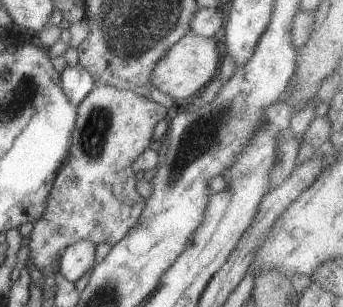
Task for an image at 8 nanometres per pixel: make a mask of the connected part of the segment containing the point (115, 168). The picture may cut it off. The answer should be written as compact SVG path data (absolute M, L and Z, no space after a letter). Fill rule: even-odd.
M100 85L93 87L87 95L76 105L76 118L74 128L72 129L71 145L69 153L65 157L64 164L58 169L57 175L54 177L53 185L48 193L45 211L36 222L32 223L32 230L30 231L30 241L28 247L30 249L29 259L30 263L40 271L42 277L55 275L57 271L57 259L62 254L62 251L71 244L79 240L89 240L94 244L107 243L107 245L115 245L124 235L136 224L137 218L140 216L141 210L144 206L144 199L139 196L135 190L135 172L132 170L132 161L149 145L151 141L151 134L153 127L161 119L167 119L171 112L166 110L162 105L145 99L136 93L129 90L118 90L111 86Z

